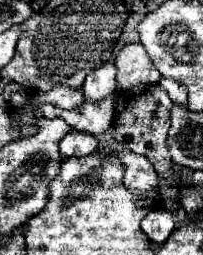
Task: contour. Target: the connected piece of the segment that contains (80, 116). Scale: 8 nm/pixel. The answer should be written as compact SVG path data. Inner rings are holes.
M112 93L106 99L102 99L102 103L90 103L88 99L84 99L84 103L74 109L62 109L62 107L54 107L50 103L42 103L38 107L34 107L34 115L48 117L48 119L60 117L76 131L100 135L100 133L108 131L108 127L110 127L110 117L114 115L114 97L116 95Z

